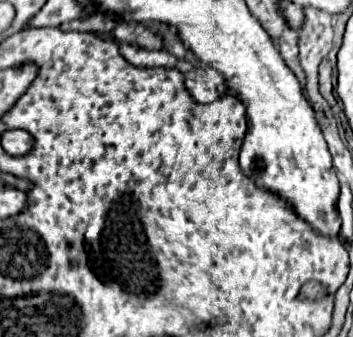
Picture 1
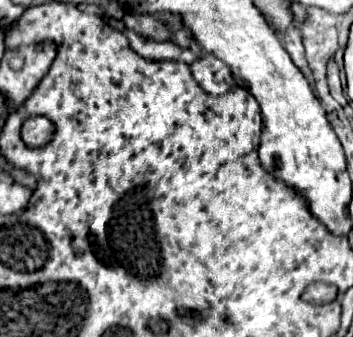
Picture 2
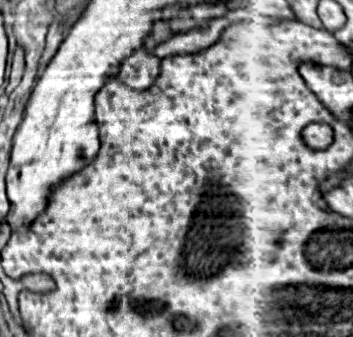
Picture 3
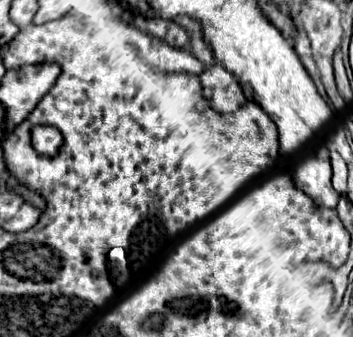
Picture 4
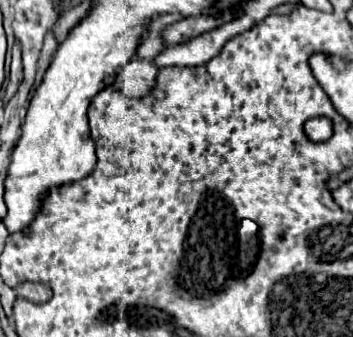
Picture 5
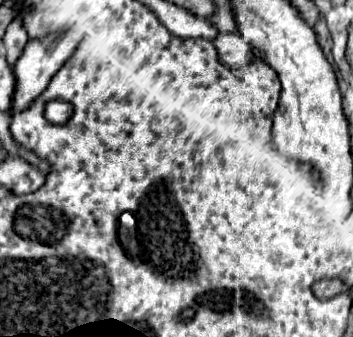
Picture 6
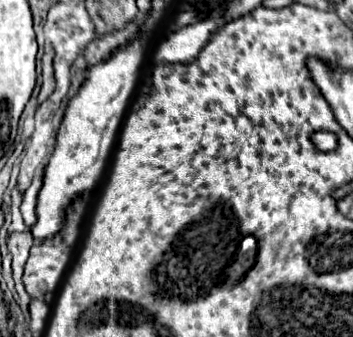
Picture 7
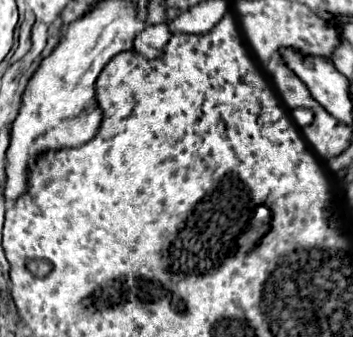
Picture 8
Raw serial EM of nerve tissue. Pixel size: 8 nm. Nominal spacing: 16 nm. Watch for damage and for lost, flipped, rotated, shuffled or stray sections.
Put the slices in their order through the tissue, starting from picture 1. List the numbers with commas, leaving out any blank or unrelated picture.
1, 2, 3, 4, 5, 6, 7, 8

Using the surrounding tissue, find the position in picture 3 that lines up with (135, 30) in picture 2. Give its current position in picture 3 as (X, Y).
(214, 19)

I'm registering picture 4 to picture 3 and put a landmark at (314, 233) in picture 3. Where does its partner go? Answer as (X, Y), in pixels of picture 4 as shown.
(53, 248)

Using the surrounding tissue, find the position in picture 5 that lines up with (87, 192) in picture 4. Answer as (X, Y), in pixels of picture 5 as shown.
(279, 171)

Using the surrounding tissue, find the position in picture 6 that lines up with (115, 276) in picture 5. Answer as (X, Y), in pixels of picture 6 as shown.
(248, 264)

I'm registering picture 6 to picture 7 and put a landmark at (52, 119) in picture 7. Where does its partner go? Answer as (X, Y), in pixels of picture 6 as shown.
(346, 86)

